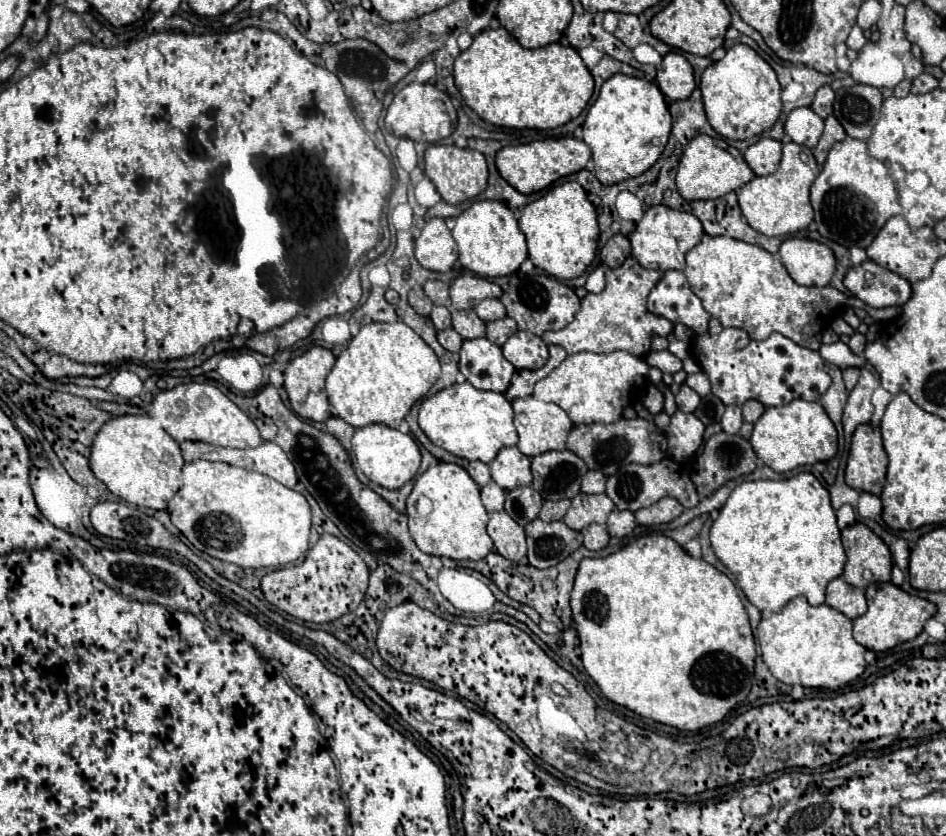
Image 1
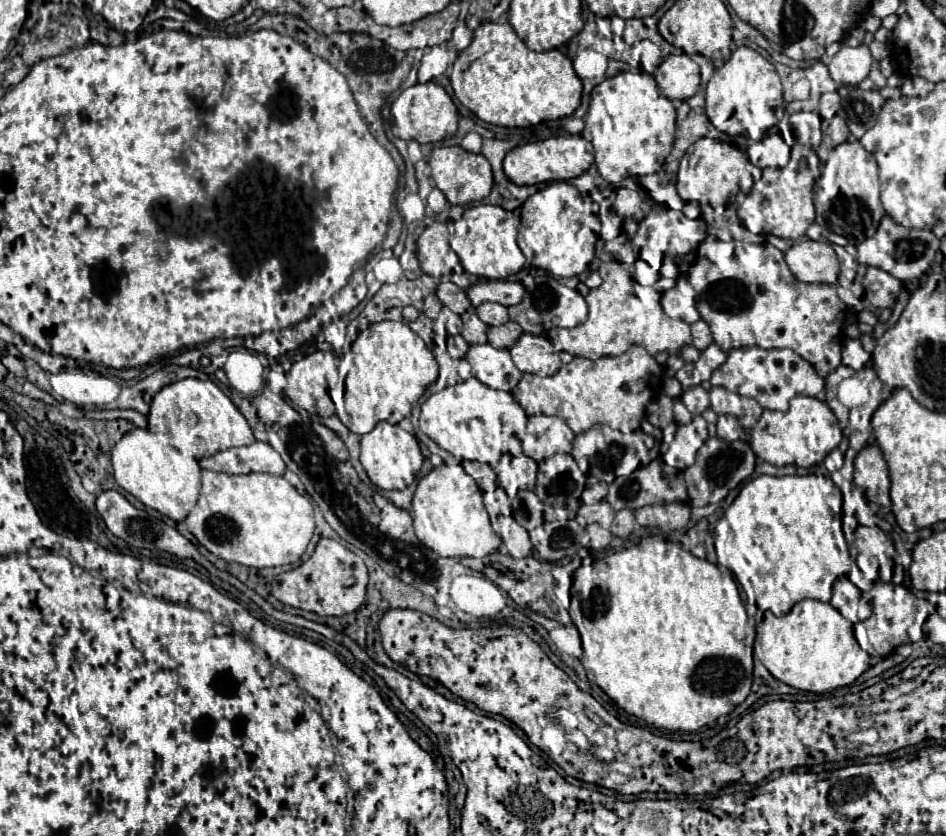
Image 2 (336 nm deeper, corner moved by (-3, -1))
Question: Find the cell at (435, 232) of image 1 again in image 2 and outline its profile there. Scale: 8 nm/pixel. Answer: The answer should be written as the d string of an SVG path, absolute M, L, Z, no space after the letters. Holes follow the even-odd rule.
M436 221L424 229L416 241L418 261L424 273L432 277L444 277L460 269L460 259L448 243L448 229L444 223Z

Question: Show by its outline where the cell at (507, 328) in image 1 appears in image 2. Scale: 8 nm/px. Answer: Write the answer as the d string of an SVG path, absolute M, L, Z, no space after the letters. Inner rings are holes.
M508 321L508 323L500 325L500 327L490 327L488 329L488 343L492 347L496 347L496 349L510 349L518 341L518 337L522 333L524 331L522 331L522 327L518 323Z

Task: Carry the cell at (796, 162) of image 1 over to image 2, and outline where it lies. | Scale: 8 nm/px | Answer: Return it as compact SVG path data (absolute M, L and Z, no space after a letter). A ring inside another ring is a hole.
M795 144L785 167L768 167L762 171L762 179L754 183L754 187L738 207L738 217L748 231L758 235L776 235L792 241L798 241L806 235L808 225L814 223L813 191L816 179L807 165L807 159L813 152L815 151L810 148Z

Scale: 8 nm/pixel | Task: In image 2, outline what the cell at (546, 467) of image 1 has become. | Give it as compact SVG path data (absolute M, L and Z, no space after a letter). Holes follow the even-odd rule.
M572 451L568 454L552 455L552 457L546 457L536 463L538 464L538 484L534 492L542 501L548 495L580 499L580 495L584 491L586 475L588 477L588 467L590 466L588 455L580 457L580 463L572 455Z

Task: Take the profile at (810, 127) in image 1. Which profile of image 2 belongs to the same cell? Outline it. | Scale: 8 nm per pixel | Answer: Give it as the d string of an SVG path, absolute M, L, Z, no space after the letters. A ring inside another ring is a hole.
M800 111L790 115L790 125L794 131L794 137L798 143L816 149L822 141L822 131L820 131L820 115L814 111Z

